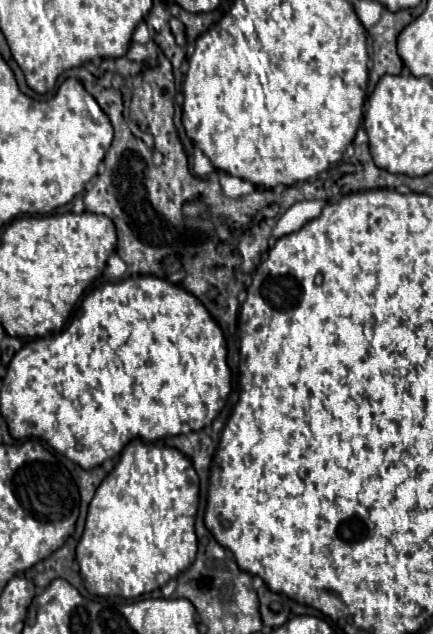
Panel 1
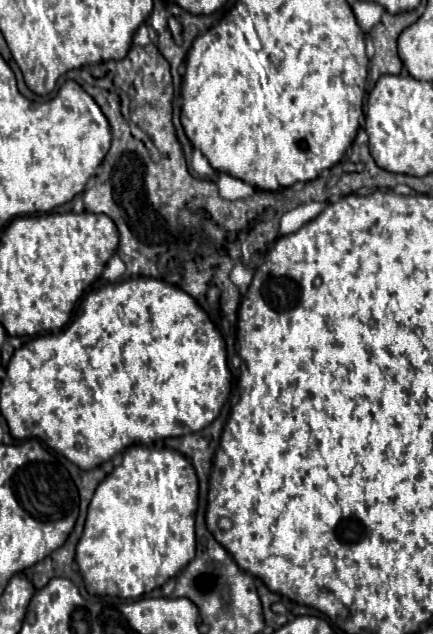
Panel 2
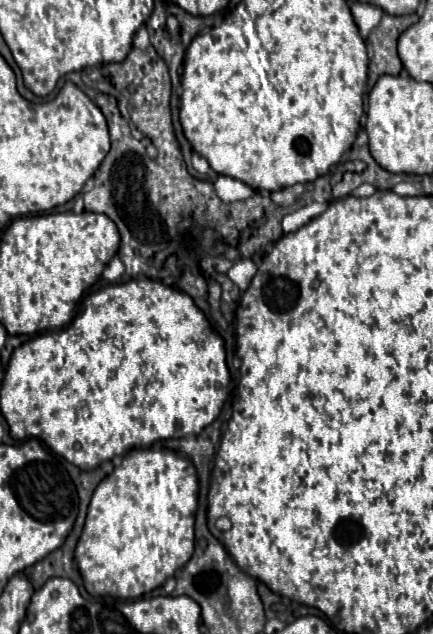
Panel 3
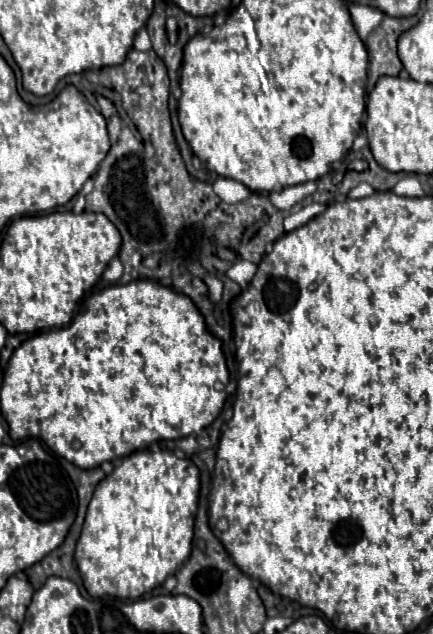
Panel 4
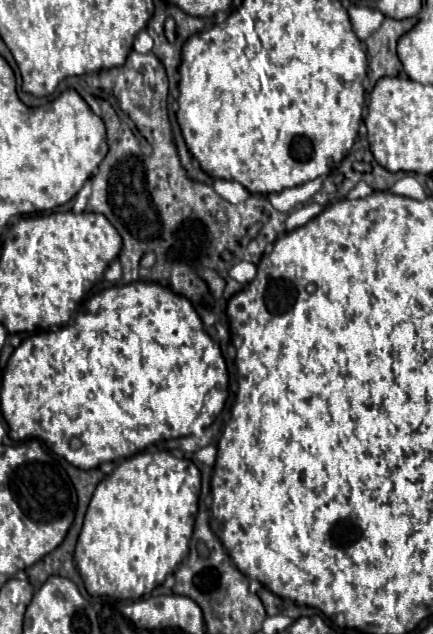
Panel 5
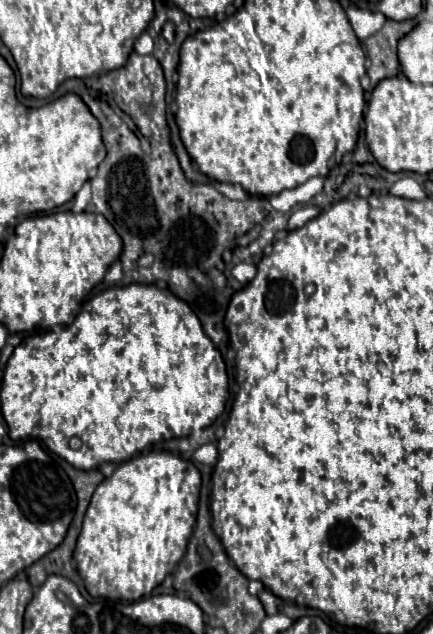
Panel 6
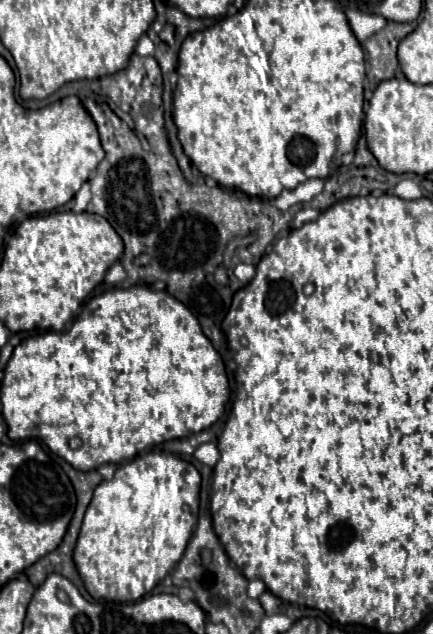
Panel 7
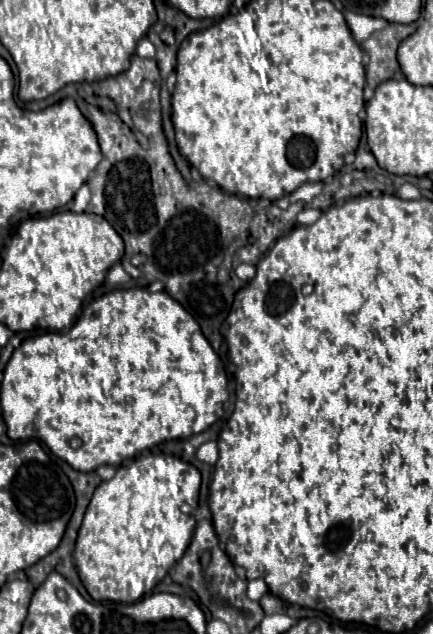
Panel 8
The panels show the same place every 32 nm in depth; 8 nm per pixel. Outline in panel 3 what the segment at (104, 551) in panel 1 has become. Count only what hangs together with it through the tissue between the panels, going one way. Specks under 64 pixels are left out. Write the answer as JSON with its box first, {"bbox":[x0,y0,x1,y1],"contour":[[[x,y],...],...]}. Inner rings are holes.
{"bbox":[75,448,198,600],"contour":[[[134,448],[130,450],[120,468],[106,476],[88,506],[86,524],[75,548],[75,563],[80,568],[84,588],[92,596],[114,596],[136,600],[164,584],[182,568],[194,552],[194,514],[198,508],[198,478],[196,468],[188,458],[180,458],[174,450]]]}

